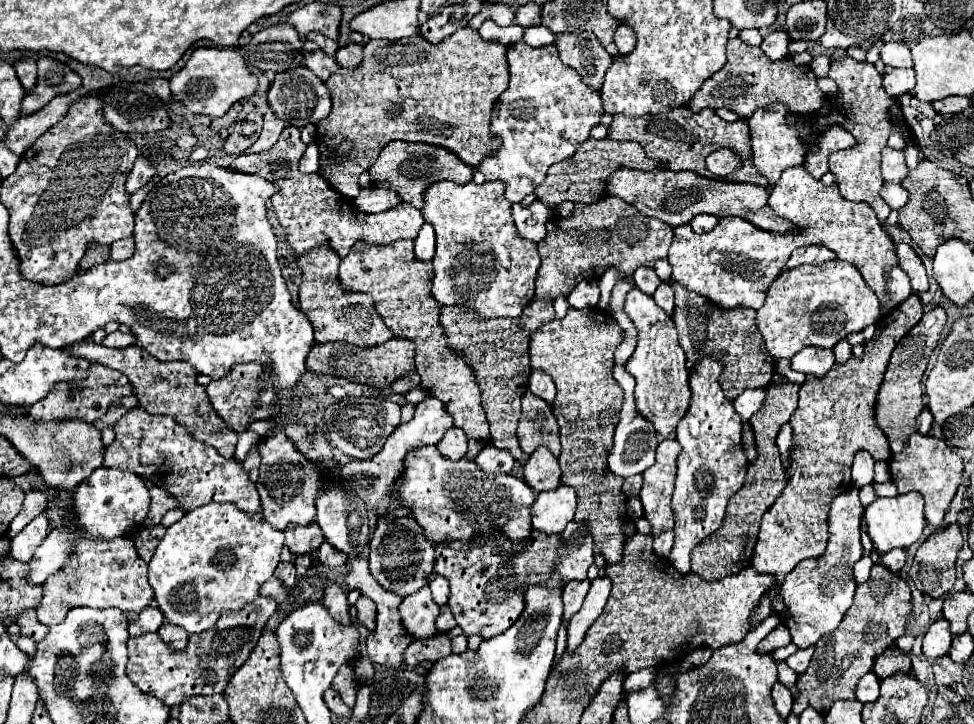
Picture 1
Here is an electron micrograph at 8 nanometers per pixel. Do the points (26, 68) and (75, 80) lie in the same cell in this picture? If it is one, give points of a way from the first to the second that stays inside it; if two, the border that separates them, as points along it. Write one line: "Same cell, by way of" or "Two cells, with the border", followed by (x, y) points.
Two cells, with the border (28, 92), (30, 92), (32, 88), (35, 88), (37, 84), (37, 61)

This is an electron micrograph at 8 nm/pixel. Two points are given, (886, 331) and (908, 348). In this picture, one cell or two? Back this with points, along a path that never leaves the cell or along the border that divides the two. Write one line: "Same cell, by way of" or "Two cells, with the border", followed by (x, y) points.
Two cells, with the border (876, 421), (875, 401), (879, 387), (883, 382), (887, 365), (893, 354), (893, 349), (921, 321), (926, 309)

